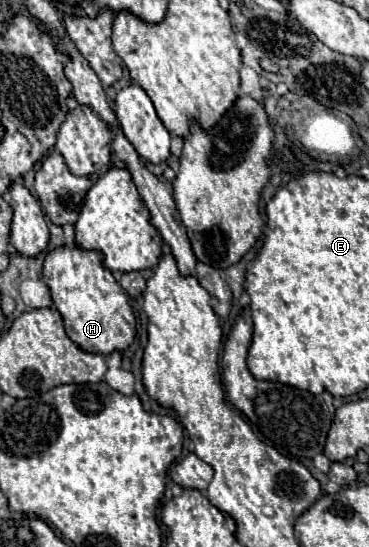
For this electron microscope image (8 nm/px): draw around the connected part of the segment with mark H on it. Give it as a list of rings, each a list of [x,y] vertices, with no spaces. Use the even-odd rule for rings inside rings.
[[[60,247],[54,249],[52,253],[46,255],[44,259],[44,273],[42,273],[42,281],[50,287],[52,291],[52,301],[54,307],[60,311],[64,325],[66,325],[66,333],[68,337],[86,353],[98,353],[108,357],[114,351],[124,351],[132,345],[134,337],[136,337],[136,317],[134,311],[128,303],[128,295],[126,291],[116,283],[114,275],[102,267],[100,263],[100,253],[98,251],[84,251],[84,249],[68,249],[68,247]]]

